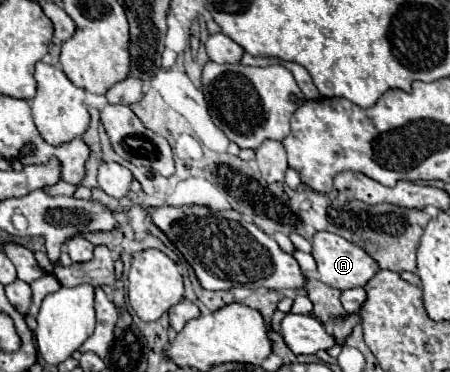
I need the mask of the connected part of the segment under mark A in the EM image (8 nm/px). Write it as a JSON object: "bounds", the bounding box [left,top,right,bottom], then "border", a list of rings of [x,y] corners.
{"bounds":[312,231,378,291],"border":[[[320,231],[320,233],[314,235],[314,239],[312,239],[312,257],[316,259],[316,265],[318,265],[318,275],[320,275],[318,279],[324,285],[340,289],[340,291],[352,289],[352,287],[364,287],[378,273],[376,261],[366,251],[362,251],[354,243],[346,241],[344,237],[328,233],[328,231]]]}

